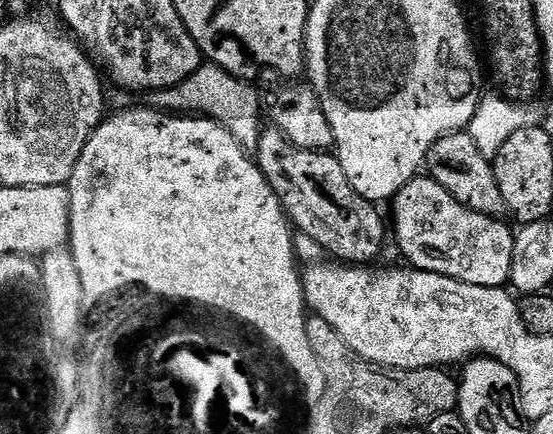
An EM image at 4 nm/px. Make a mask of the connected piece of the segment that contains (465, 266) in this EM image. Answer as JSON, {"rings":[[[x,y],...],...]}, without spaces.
{"rings":[[[430,176],[410,179],[391,199],[391,206],[390,226],[396,229],[396,242],[409,267],[482,288],[509,285],[516,236],[513,227],[508,227],[504,220],[458,204],[458,200]]]}

